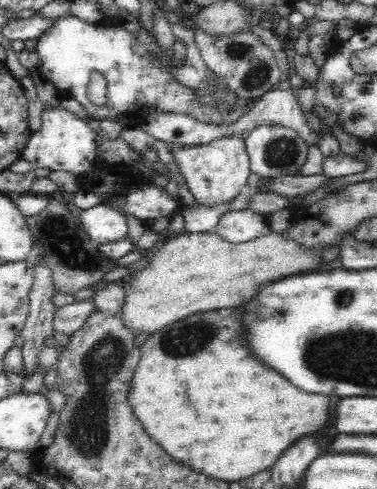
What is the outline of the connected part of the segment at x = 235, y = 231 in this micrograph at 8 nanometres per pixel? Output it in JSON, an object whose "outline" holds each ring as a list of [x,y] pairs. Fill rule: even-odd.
{"outline":[[[244,209],[225,212],[216,226],[222,240],[243,244],[263,236],[267,231],[267,219],[264,215]]]}

